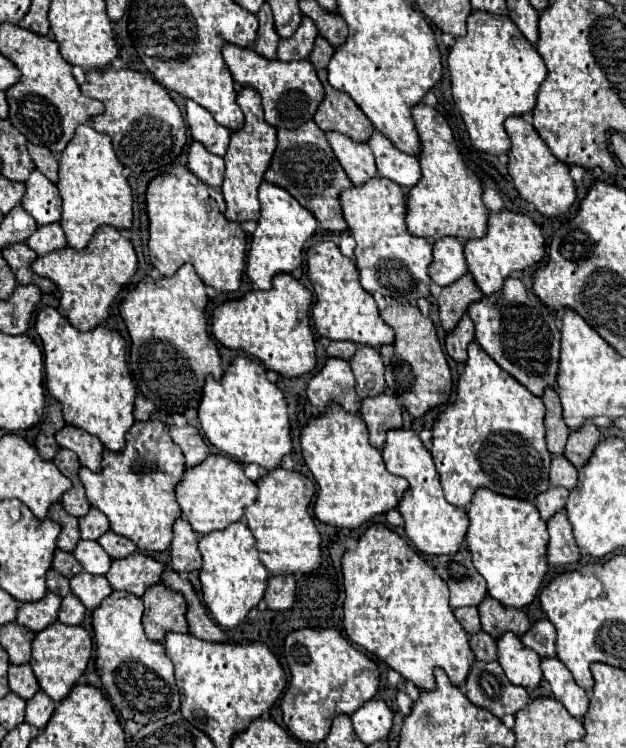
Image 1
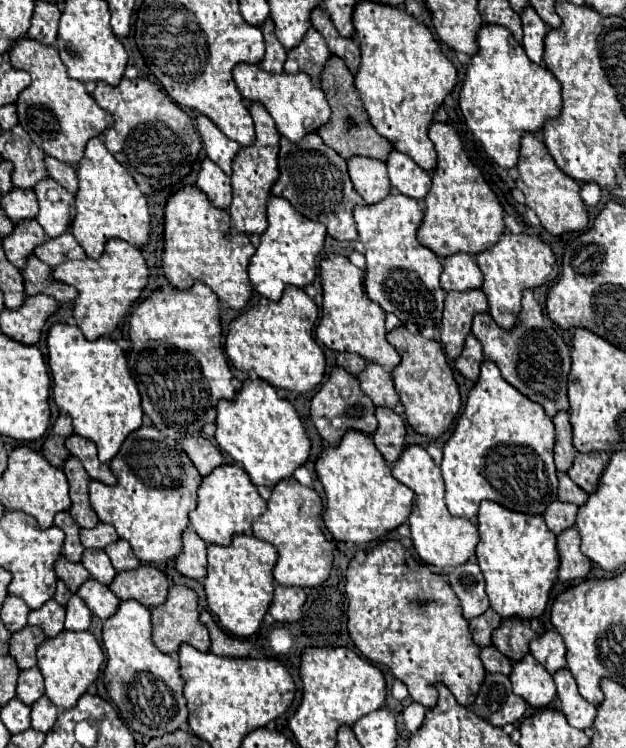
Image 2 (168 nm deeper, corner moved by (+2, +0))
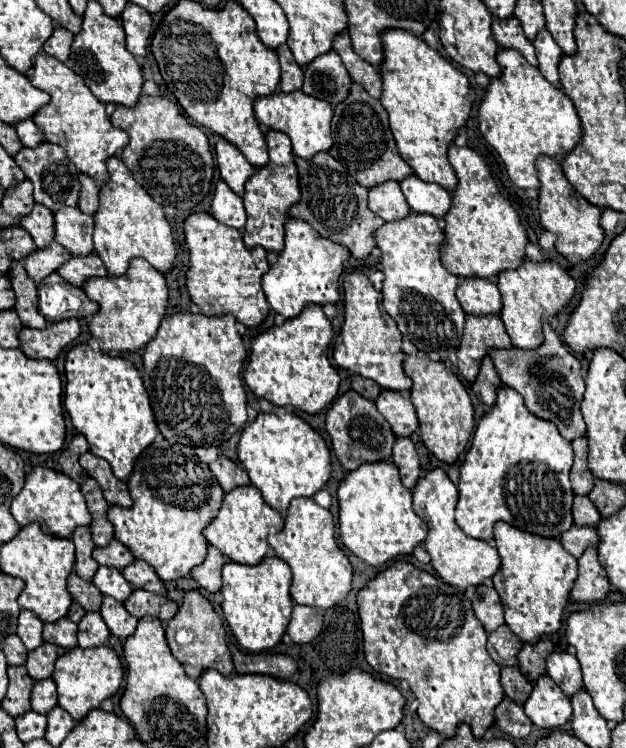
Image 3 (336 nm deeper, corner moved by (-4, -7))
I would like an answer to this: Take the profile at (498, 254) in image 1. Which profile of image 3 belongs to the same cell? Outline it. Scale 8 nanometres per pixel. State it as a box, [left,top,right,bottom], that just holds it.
[498,260,576,350]

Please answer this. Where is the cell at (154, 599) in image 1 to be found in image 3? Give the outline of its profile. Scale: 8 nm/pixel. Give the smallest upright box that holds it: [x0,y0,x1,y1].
[166,590,234,680]

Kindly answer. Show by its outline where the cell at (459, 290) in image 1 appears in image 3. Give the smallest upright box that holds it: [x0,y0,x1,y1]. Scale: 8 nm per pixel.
[458,316,512,382]

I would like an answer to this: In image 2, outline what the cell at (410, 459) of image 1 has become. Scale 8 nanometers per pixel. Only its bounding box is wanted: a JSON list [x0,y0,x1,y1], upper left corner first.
[392,445,478,569]

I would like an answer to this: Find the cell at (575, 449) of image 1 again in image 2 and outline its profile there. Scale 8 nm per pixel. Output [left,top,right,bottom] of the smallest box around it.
[568,453,608,493]

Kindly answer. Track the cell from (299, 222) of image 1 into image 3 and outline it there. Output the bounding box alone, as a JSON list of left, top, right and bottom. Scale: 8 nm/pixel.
[262,218,350,320]

